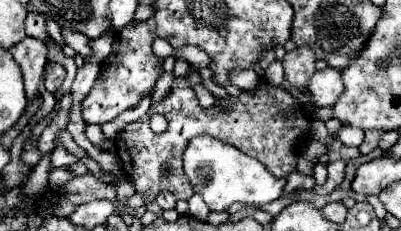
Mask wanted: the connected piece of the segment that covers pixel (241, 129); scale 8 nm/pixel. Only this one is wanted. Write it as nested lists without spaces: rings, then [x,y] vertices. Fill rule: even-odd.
[[[194,69],[188,71],[186,79],[174,81],[172,91],[164,101],[154,103],[140,121],[130,123],[116,137],[116,151],[122,161],[124,173],[128,175],[128,179],[132,179],[136,191],[148,197],[146,201],[154,201],[160,191],[170,191],[180,199],[188,199],[194,195],[188,177],[184,177],[182,155],[188,141],[198,135],[210,135],[238,147],[242,153],[262,161],[276,177],[288,177],[296,169],[296,149],[310,141],[310,119],[286,89],[262,81],[256,89],[242,91],[240,97],[232,99],[234,109],[226,113],[218,111],[216,107],[200,109],[190,83],[200,83],[200,75]],[[154,113],[160,113],[168,119],[168,129],[160,135],[152,133],[148,125]]]

